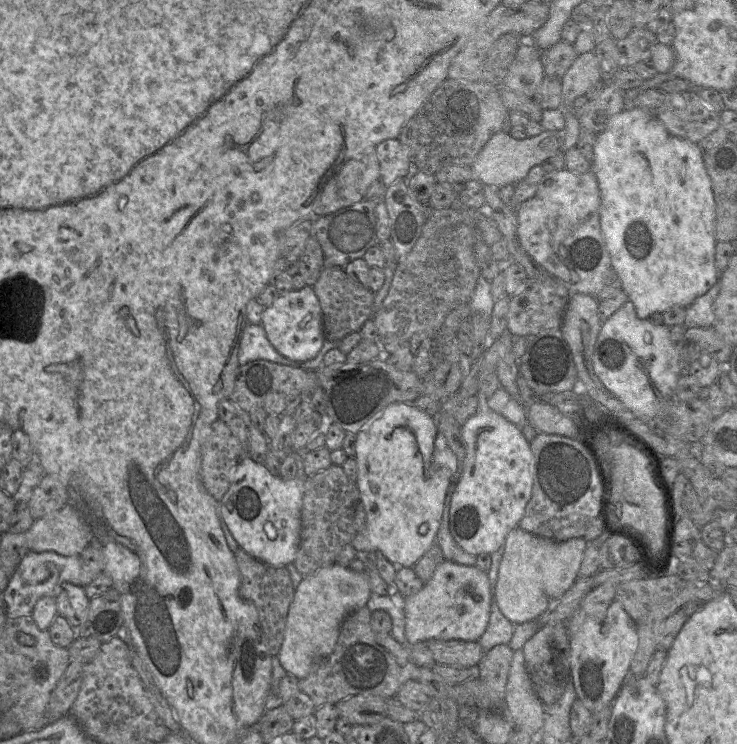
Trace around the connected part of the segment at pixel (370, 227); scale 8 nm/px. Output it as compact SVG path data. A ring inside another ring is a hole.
M384 197L370 200L362 199L331 214L312 217L311 235L322 248L324 267L344 268L351 261L363 258L370 247L378 244L374 210L377 204L382 201L384 201Z

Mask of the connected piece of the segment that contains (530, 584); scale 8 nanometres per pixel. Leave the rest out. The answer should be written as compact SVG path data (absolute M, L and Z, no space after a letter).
M514 528L504 542L496 584L496 601L502 614L514 625L537 620L578 579L587 541L573 538L554 541Z

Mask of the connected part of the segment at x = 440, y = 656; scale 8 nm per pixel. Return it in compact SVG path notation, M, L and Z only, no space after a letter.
M430 640L427 645L437 664L455 668L477 666L485 654L479 641Z

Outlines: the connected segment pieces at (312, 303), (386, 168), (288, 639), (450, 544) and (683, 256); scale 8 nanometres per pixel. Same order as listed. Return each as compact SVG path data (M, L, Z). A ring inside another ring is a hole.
M307 285L301 290L291 290L279 295L271 306L264 309L261 325L275 350L295 362L304 362L314 358L325 342L321 306L313 288Z
M398 138L382 141L376 147L380 167L380 179L389 187L406 177L411 159Z
M333 564L303 577L290 604L284 640L278 654L286 671L303 679L334 650L343 621L353 611L365 606L372 594L369 576L349 567Z
M454 474L452 476L452 482L450 483L446 493L441 523L437 533L437 537L434 542L439 544L447 561L465 566L475 566L477 556L470 554L466 552L463 548L461 548L455 542L449 529L450 504L457 484L459 482L453 478Z
M628 105L619 112L608 124L606 129L598 134L595 144L593 171L597 175L601 190L601 228L611 258L611 265L617 271L623 284L623 291L633 302L639 318L647 319L655 312L665 312L672 306L688 306L695 299L704 295L720 279L720 274L715 263L716 247L716 207L711 180L704 165L704 151L698 143L691 143L671 135L663 124L655 117L641 108Z

